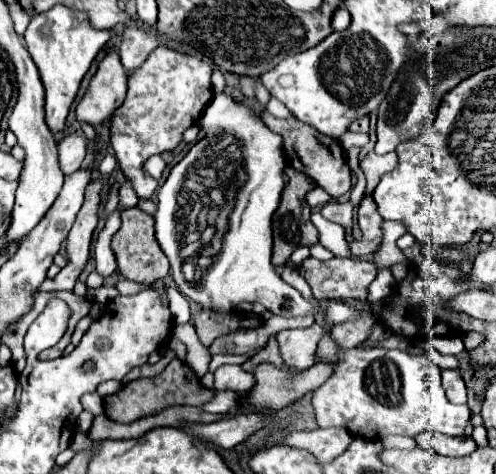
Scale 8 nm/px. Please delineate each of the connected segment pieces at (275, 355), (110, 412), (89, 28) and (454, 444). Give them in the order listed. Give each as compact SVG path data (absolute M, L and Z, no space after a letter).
M270 336L268 346L266 346L262 352L258 352L252 360L248 360L246 364L242 364L242 368L248 370L248 372L252 372L252 370L254 370L258 364L262 364L262 362L270 362L270 364L274 364L274 366L278 366L278 368L286 368L286 366L282 364L282 358L280 358L280 352L278 352L276 336Z
M174 358L166 370L154 378L140 378L140 380L132 380L128 382L120 392L106 396L104 398L104 414L120 424L130 424L138 418L150 416L150 414L158 414L160 410L164 410L166 406L176 406L176 404L186 404L186 406L198 406L202 408L202 404L206 404L210 398L214 396L212 390L204 388L202 382L196 378L196 374L190 370L190 366L178 358Z
M54 6L44 14L32 16L24 34L26 48L40 70L46 88L46 122L52 132L62 132L70 106L76 98L80 82L88 72L92 60L110 40L110 30L98 30L88 22L88 16L68 6Z
M426 430L424 434L418 434L416 442L420 448L432 450L442 456L468 456L478 448L472 438L464 438L464 436L452 438L434 430Z

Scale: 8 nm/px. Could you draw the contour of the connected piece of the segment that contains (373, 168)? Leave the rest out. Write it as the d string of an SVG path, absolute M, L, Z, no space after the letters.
M370 152L362 162L360 162L360 170L366 176L366 194L364 196L372 196L372 188L380 182L380 176L390 172L398 162L396 152L388 152L384 156L378 156L374 152Z

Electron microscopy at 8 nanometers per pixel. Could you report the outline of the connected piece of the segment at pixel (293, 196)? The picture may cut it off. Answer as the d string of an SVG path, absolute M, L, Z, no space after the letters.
M292 166L284 168L284 174L288 176L288 182L282 190L282 202L276 208L276 214L272 216L272 234L274 234L274 252L272 252L272 264L274 266L282 266L286 264L286 260L290 258L290 254L300 246L300 244L316 244L318 242L318 230L314 228L314 224L310 222L310 206L306 202L306 194L314 188L310 178L304 176L304 172L298 172Z

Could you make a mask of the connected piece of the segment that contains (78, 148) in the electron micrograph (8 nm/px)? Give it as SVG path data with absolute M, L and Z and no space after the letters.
M66 134L58 142L58 160L62 172L70 175L76 172L86 156L86 138L80 134Z

